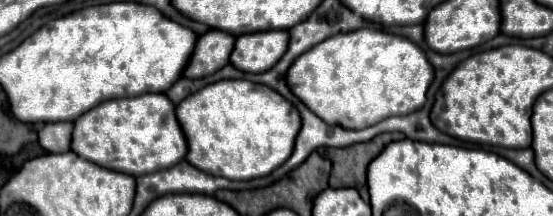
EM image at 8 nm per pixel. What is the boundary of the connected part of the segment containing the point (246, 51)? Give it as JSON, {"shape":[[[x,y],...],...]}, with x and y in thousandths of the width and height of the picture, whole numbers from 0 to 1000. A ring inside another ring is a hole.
{"shape":[[[517,144],[485,153],[448,153],[427,171],[423,227],[416,245],[416,292],[445,338],[477,338],[499,301],[499,282],[521,227]]]}

